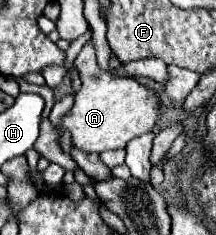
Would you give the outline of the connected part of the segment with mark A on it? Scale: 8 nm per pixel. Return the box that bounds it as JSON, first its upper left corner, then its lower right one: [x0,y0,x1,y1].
[61,42,161,152]

